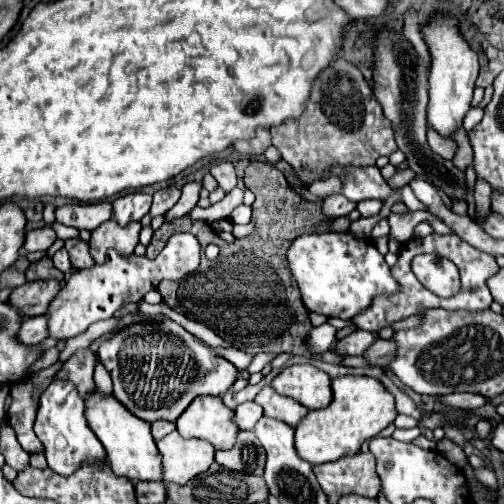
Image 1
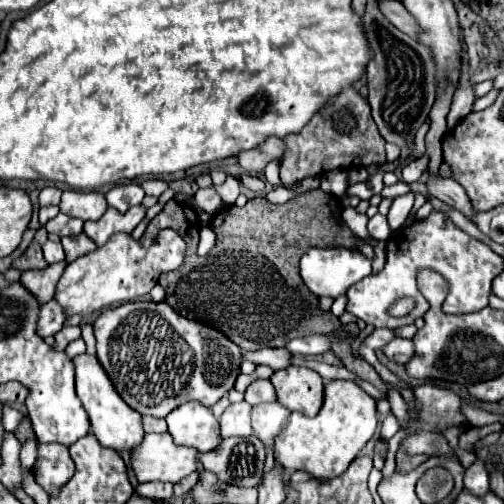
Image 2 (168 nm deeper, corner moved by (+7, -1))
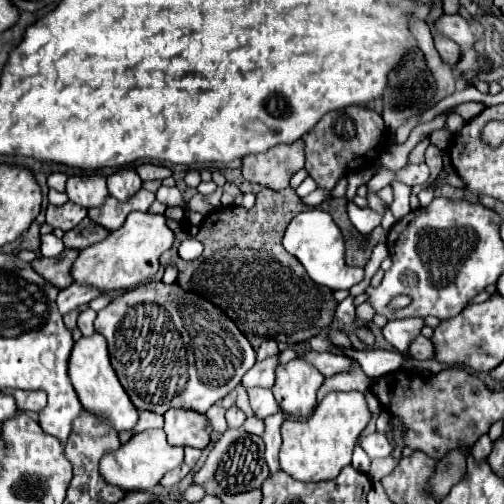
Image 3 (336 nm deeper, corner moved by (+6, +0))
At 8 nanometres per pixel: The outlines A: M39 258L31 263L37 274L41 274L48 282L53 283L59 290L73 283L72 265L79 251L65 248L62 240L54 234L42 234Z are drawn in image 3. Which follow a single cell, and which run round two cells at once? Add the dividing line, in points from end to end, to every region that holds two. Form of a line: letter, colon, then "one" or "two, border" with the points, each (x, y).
A: two, border (65, 248), (53, 257), (40, 256)

